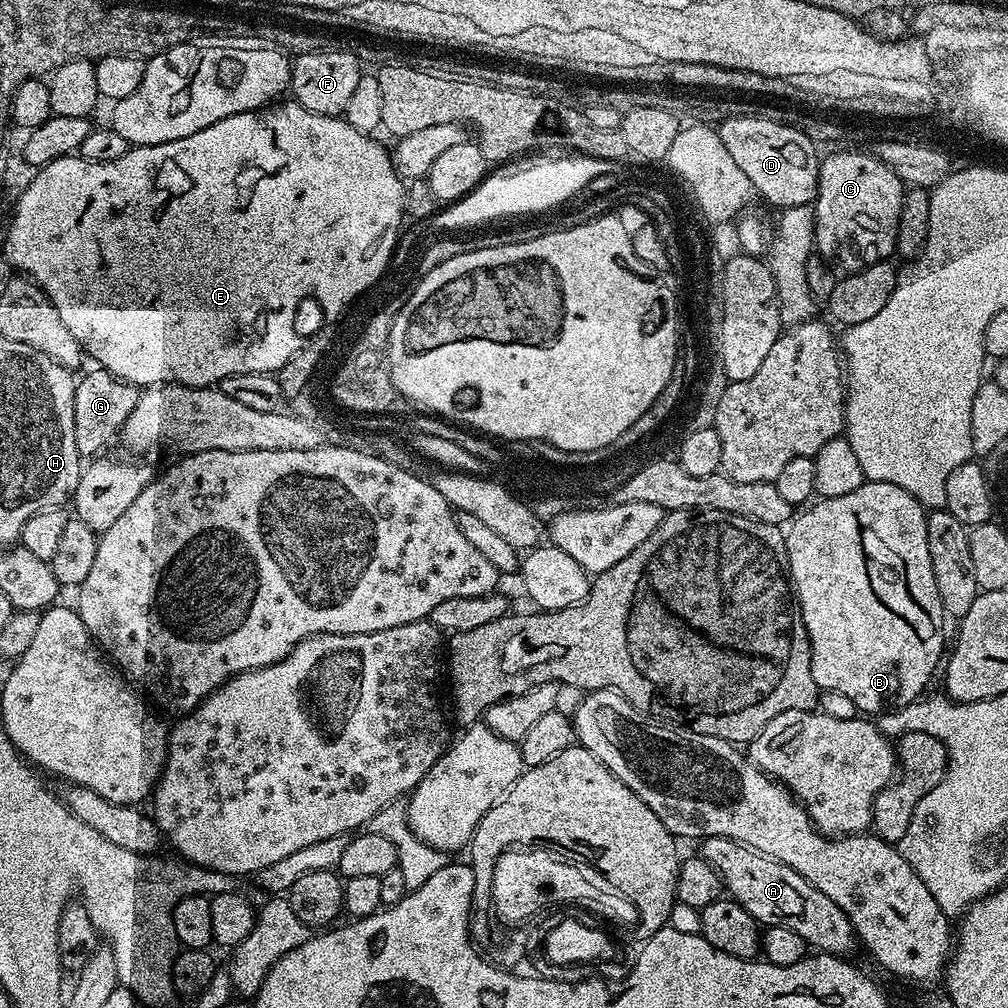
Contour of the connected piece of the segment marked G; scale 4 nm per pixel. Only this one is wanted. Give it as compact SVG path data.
M93 367L93 372L88 372L84 377L76 380L76 393L74 394L74 442L78 446L78 454L82 458L96 458L107 446L108 442L119 435L126 418L130 418L130 410L138 402L141 389L134 384L127 384L125 380L119 380L114 374L110 374L105 368Z

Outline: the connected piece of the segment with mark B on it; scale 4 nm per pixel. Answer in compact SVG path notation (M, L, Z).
M870 480L862 486L858 486L858 490L854 490L854 494L842 494L842 498L830 498L829 500L817 499L815 503L805 507L801 512L804 513L801 516L799 513L791 521L786 532L787 575L790 577L790 583L808 631L808 641L812 647L814 682L825 692L846 694L846 698L850 698L850 702L854 702L857 713L860 714L868 714L864 712L891 714L897 708L904 708L907 704L915 704L925 695L924 687L931 682L932 675L936 672L936 663L940 660L940 647L944 644L944 623L946 623L946 617L942 610L942 598L938 598L938 586L934 586L934 566L930 566L930 546L926 542L928 518L924 505L914 499L906 490L902 490L898 486L890 486L890 482Z

